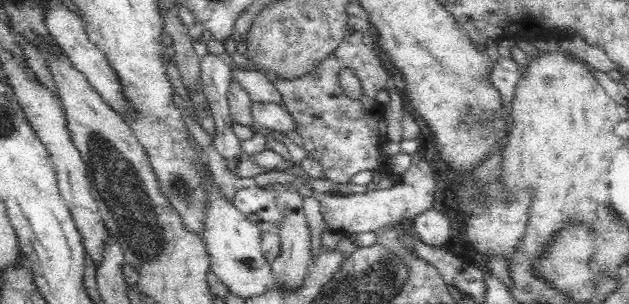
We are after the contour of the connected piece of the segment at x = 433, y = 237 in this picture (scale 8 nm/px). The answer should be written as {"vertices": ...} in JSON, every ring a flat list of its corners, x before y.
{"vertices":[[426,210,413,219,413,227,424,244,433,247,450,245,452,229,445,212]]}

